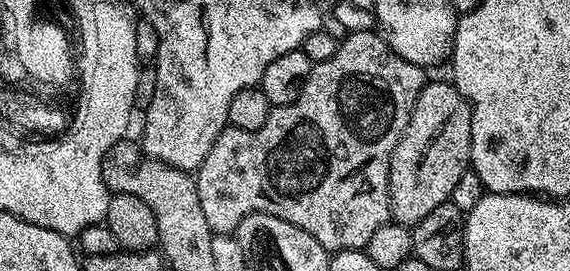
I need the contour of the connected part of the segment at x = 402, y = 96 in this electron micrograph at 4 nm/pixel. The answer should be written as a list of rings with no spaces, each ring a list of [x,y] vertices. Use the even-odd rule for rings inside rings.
[[[354,30],[345,39],[339,41],[336,52],[323,62],[311,65],[310,75],[300,92],[300,96],[292,104],[276,106],[271,109],[268,120],[264,125],[256,128],[256,132],[244,132],[244,128],[236,128],[227,125],[225,130],[216,136],[216,144],[204,156],[204,160],[196,171],[198,195],[200,196],[200,208],[204,211],[204,220],[208,220],[208,228],[214,234],[234,234],[239,224],[249,214],[271,214],[280,220],[288,220],[288,224],[296,224],[308,236],[312,236],[326,250],[337,252],[340,250],[361,250],[366,247],[368,240],[372,240],[372,232],[380,228],[386,222],[391,221],[390,216],[390,157],[404,132],[404,128],[410,119],[412,108],[418,99],[418,93],[428,81],[427,71],[421,66],[404,60],[389,44],[381,33],[370,30]]]

